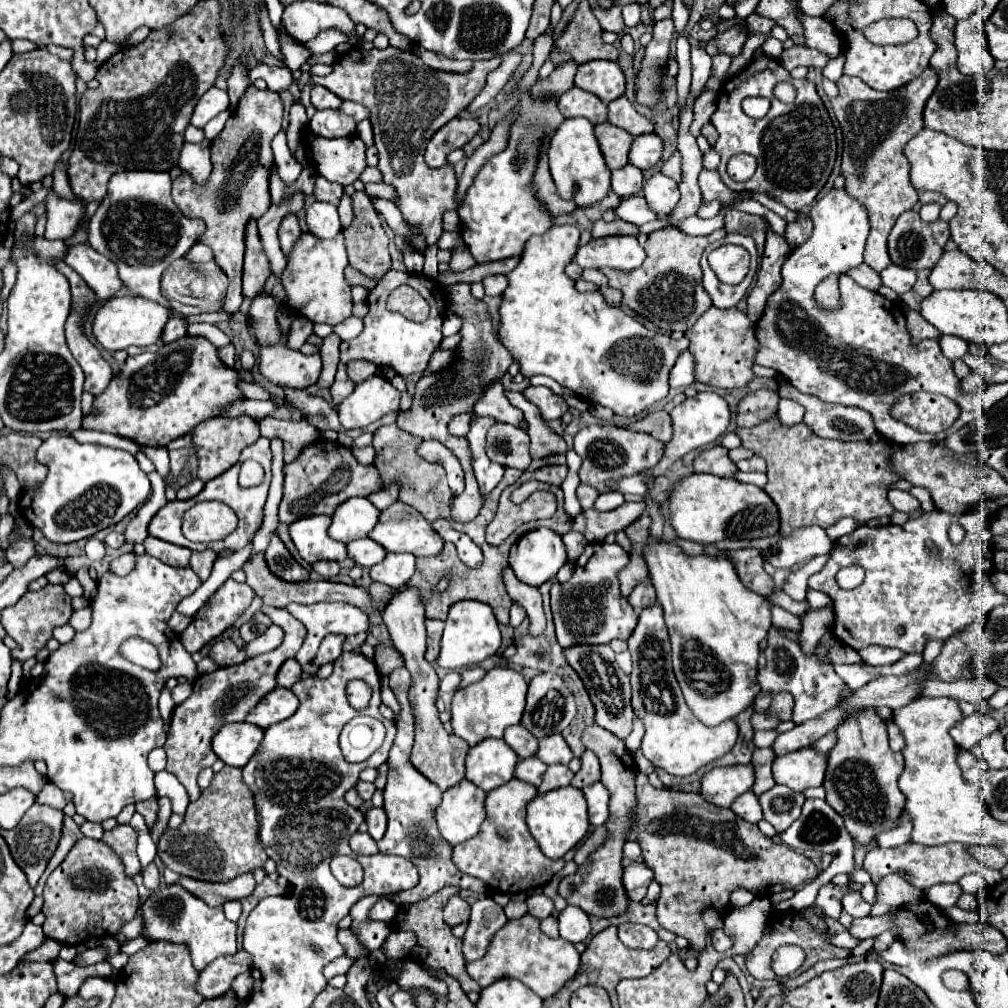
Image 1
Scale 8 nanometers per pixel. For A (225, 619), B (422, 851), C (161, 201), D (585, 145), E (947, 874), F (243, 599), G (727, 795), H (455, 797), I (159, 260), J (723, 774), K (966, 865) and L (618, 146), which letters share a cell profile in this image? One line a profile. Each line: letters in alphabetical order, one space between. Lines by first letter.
A F
B
C I
D
E K
G J
H
L

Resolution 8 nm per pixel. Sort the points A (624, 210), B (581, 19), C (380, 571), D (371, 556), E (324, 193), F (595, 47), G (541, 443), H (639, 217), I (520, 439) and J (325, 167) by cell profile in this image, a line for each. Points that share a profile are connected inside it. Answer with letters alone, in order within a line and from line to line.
A H
B F
C
D
E
G
I
J

